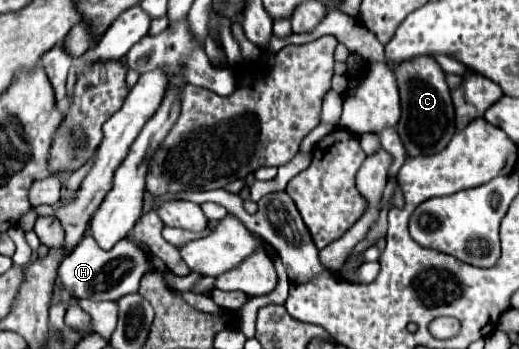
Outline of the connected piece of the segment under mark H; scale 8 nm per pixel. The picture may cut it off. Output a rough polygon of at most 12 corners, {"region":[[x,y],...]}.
{"region":[[88,233],[60,263],[62,291],[116,301],[136,293],[148,255]]}

